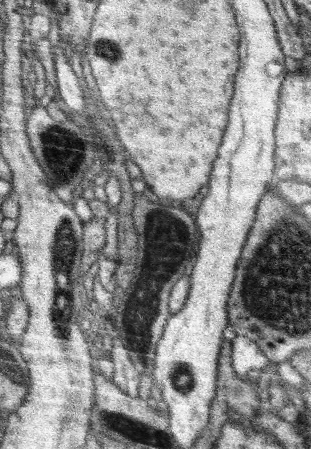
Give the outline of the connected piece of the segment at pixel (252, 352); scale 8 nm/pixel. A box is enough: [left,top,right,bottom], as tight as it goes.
[232,335,274,382]

